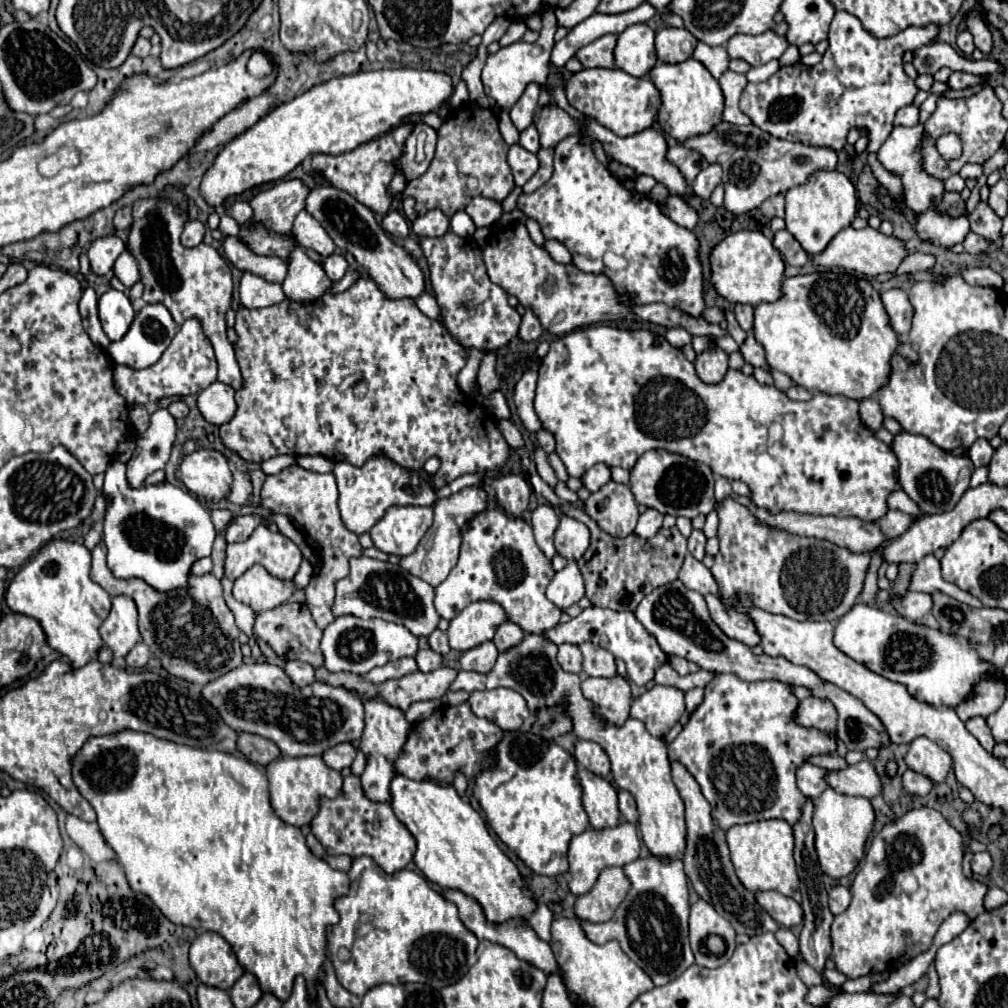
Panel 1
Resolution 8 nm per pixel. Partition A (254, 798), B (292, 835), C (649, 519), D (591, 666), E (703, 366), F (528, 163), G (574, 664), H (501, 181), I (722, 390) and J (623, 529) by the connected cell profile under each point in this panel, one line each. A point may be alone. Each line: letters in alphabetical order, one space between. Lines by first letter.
A B
C
D
E
F
G
H
I
J

